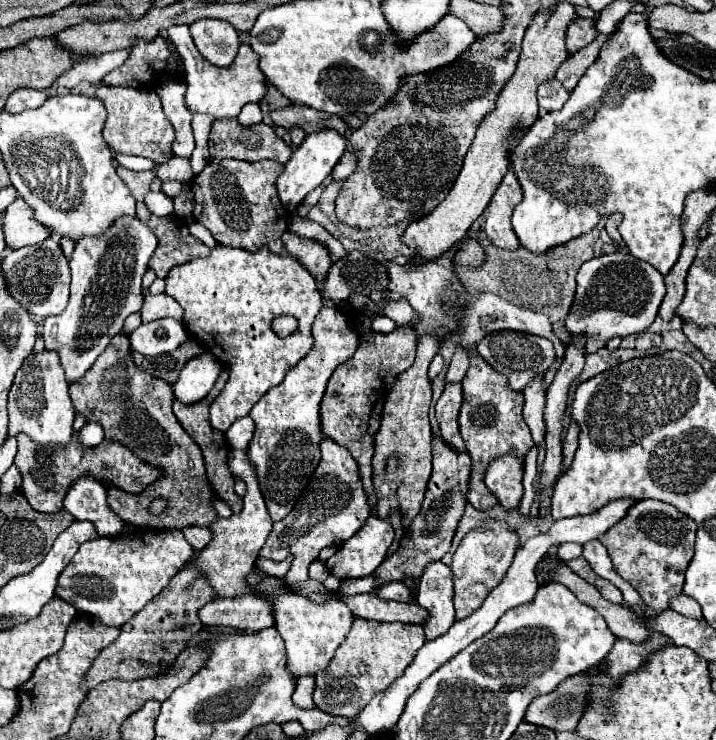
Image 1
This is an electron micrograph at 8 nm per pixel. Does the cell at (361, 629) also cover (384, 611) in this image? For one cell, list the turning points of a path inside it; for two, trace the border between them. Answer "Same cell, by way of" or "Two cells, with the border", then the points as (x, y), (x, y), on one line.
Two cells, with the border (357, 617), (370, 620), (377, 620), (378, 622), (399, 622), (406, 624), (423, 625)

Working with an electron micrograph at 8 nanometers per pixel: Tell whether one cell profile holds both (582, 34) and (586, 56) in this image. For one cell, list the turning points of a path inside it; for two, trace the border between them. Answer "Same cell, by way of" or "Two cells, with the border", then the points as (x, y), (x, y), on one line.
Two cells, with the border (569, 55), (575, 54), (578, 50), (592, 44), (599, 34)

